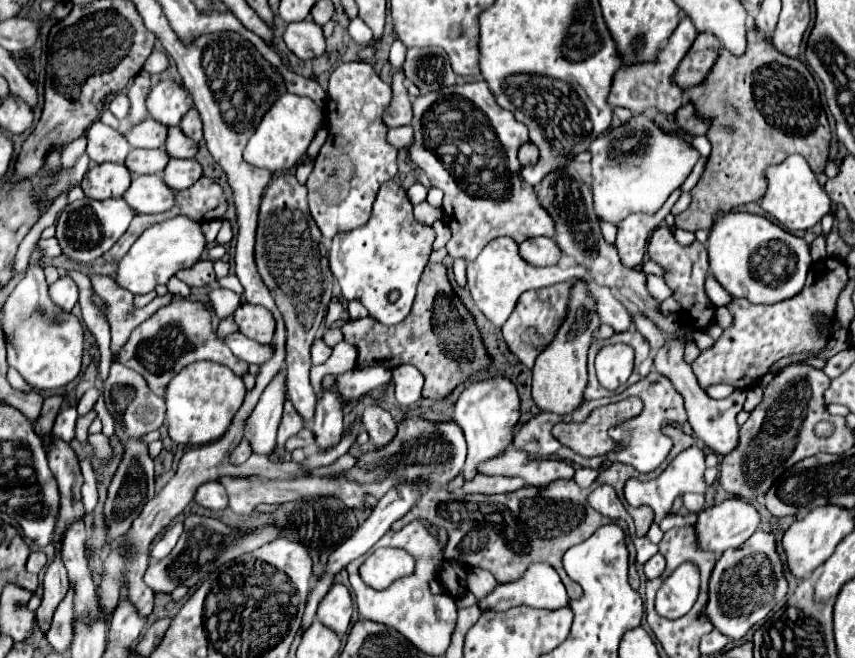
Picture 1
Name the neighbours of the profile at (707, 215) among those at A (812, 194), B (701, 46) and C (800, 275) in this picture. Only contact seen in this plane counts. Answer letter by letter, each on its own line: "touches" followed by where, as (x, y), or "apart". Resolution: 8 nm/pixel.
A: touches (780, 163)
B: touches (707, 74)
C: touches (718, 215)

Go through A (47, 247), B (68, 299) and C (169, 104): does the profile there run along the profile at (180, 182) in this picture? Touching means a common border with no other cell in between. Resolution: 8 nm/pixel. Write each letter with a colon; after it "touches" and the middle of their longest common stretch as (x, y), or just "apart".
A: apart
B: apart
C: apart

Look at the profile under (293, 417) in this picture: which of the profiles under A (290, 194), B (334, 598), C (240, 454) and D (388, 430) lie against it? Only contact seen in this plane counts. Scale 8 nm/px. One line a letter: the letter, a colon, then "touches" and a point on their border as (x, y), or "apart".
A: touches (297, 411)
B: apart
C: apart
D: apart

